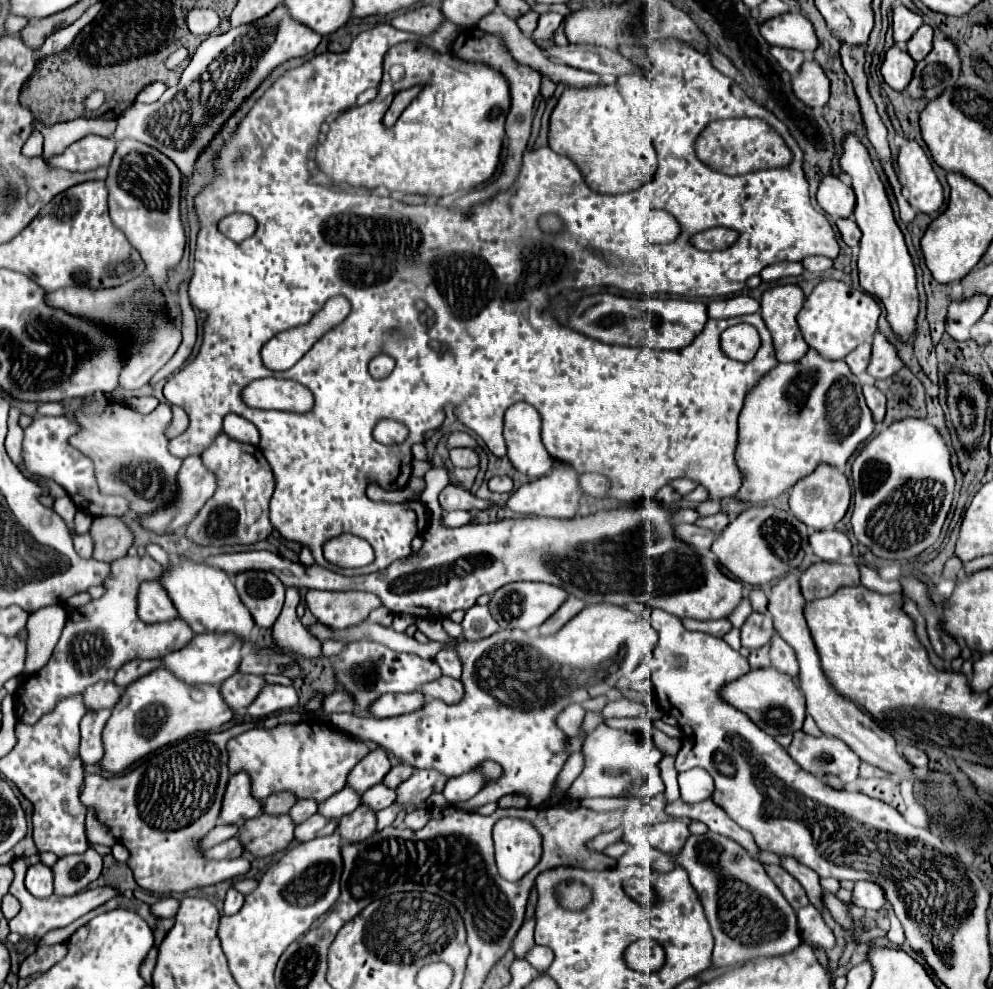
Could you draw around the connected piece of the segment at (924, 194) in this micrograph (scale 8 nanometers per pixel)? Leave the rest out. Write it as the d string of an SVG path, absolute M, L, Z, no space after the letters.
M907 140L899 148L897 164L907 180L909 204L925 214L939 210L945 202L945 194L925 150L915 140Z

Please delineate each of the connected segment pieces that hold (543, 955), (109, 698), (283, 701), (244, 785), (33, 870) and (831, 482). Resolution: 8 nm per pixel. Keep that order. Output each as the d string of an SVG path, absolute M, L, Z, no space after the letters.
M535 946L535 948L527 954L527 960L529 960L539 972L545 972L545 968L549 968L549 964L553 962L553 952L551 952L547 946Z
M99 682L85 688L83 696L85 696L85 708L89 710L113 708L119 700L119 688L113 682Z
M267 684L261 688L259 696L253 700L253 704L247 708L247 714L253 718L267 716L273 712L289 710L297 704L297 692L293 686L283 686L283 684Z
M239 772L229 778L223 804L221 804L221 822L239 824L241 820L255 818L263 812L261 802L251 796L251 780L245 772Z
M35 864L29 866L27 876L25 876L25 888L37 896L37 898L47 898L53 894L53 872L45 864Z
M819 464L813 474L801 478L789 490L789 506L791 506L793 514L813 530L833 528L845 516L849 502L851 502L849 478L839 468L833 468L829 464Z

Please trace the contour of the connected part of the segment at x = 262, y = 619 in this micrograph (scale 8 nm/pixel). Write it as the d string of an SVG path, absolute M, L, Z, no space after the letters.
M241 572L235 576L235 588L241 596L241 600L245 602L245 606L249 608L255 624L259 628L271 628L283 608L283 600L285 600L285 586L281 584L281 580L277 576L273 576L271 572Z

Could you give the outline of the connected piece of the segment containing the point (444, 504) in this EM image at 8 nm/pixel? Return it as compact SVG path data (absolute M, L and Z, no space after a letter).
M445 486L441 490L438 501L441 508L444 511L453 511L453 510L481 510L481 508L487 508L485 502L481 502L479 498L476 498L472 493L463 490L461 486Z

